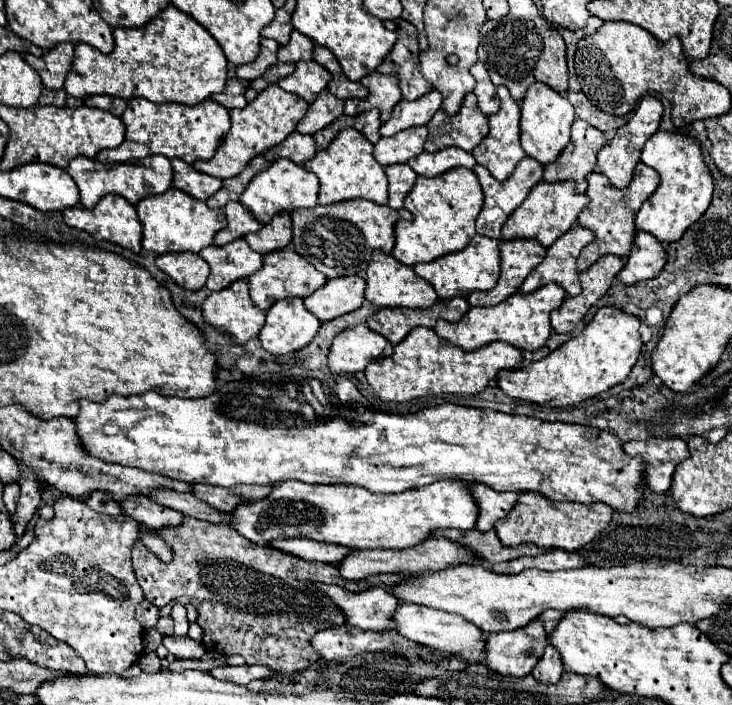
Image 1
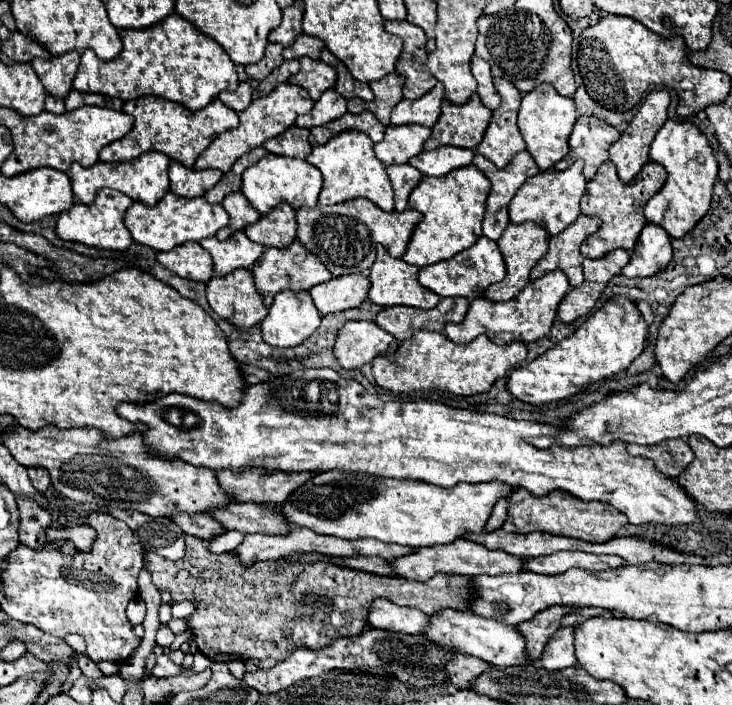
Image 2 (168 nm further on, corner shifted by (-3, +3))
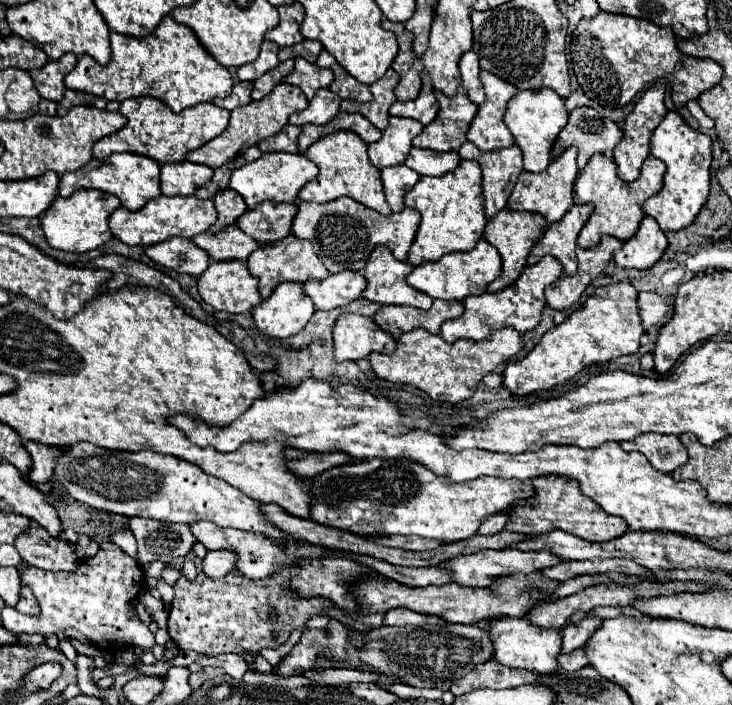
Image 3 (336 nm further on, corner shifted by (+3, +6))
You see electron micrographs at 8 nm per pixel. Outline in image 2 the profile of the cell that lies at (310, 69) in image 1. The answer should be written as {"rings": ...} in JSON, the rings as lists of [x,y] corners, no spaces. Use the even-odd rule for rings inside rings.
{"rings":[[[300,58],[300,72],[296,76],[290,76],[290,84],[302,86],[308,90],[310,98],[316,102],[324,90],[332,88],[336,82],[336,70],[330,68],[322,60],[312,58]]]}

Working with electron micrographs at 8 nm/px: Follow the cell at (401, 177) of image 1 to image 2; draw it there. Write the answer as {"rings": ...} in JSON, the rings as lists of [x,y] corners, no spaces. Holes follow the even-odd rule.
{"rings":[[[394,164],[394,166],[388,166],[386,170],[388,170],[388,176],[390,176],[392,186],[394,186],[396,210],[404,212],[408,206],[408,196],[416,188],[416,184],[420,182],[422,174],[410,164],[398,164],[398,166]]]}

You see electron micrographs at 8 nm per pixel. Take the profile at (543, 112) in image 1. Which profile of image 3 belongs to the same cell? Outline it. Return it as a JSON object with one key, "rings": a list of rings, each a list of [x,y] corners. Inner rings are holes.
{"rings":[[[538,89],[538,91],[518,91],[504,113],[504,121],[514,135],[516,145],[522,149],[524,155],[524,169],[530,173],[544,171],[550,163],[550,149],[558,137],[558,133],[568,123],[568,109],[564,99],[556,95],[552,89]]]}

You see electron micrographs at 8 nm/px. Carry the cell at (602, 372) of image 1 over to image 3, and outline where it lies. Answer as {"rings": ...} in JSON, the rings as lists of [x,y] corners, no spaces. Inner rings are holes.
{"rings":[[[612,283],[598,287],[582,307],[578,307],[564,323],[552,327],[542,335],[538,345],[522,359],[506,365],[502,377],[504,387],[514,395],[528,395],[540,389],[552,389],[572,379],[582,367],[592,363],[606,363],[610,359],[632,355],[640,347],[644,333],[638,315],[638,291],[630,283]]]}

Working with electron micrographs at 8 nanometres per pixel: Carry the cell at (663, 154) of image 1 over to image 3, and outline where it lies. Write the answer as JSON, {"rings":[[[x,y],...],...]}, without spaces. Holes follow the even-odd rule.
{"rings":[[[670,111],[662,119],[662,123],[656,127],[650,141],[650,153],[658,157],[660,161],[664,161],[668,171],[664,175],[664,187],[660,189],[660,193],[646,199],[642,209],[646,215],[658,221],[664,233],[692,225],[696,215],[704,207],[710,193],[710,163],[712,163],[710,145],[712,145],[712,139],[692,129],[676,111]]]}

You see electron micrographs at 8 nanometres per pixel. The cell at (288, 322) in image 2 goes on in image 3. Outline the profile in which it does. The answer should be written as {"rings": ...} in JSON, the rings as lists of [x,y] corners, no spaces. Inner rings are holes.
{"rings":[[[280,283],[280,285],[272,291],[272,295],[270,295],[266,301],[262,301],[260,305],[256,305],[254,311],[252,311],[254,321],[256,321],[256,327],[258,327],[262,333],[266,333],[266,335],[270,335],[270,337],[278,337],[278,339],[292,337],[292,335],[300,333],[300,331],[306,327],[306,323],[310,321],[312,313],[314,313],[314,303],[312,303],[312,299],[302,291],[302,285],[300,285],[300,283]]]}

